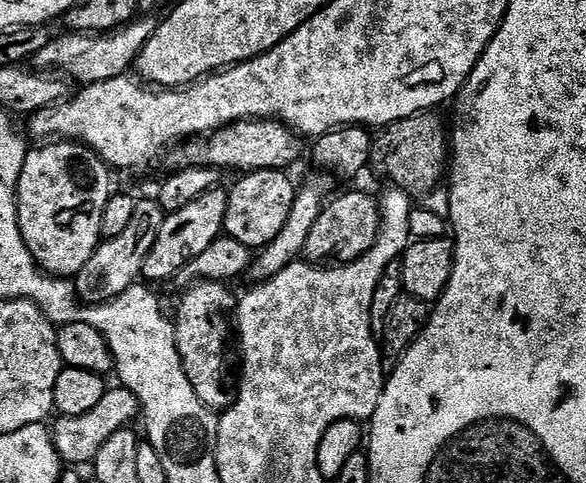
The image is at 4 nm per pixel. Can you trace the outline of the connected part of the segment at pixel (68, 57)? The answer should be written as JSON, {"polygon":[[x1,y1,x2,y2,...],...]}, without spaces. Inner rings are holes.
{"polygon":[[136,18,131,24,113,28,111,32,66,32,62,36,55,35,48,46,34,56,33,67,61,74,71,81,79,80,77,83,82,86,125,76,137,65,140,50,144,50,156,27,155,21,142,19]]}

